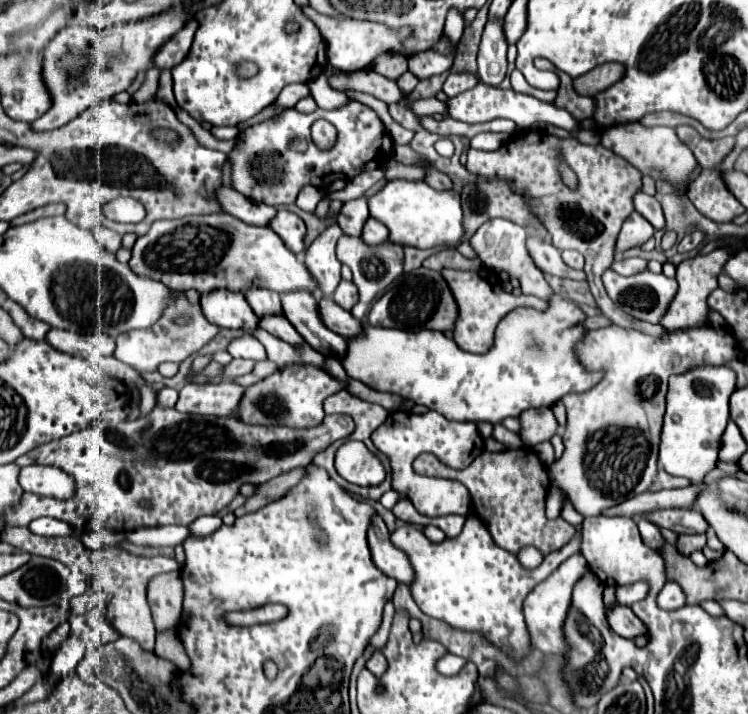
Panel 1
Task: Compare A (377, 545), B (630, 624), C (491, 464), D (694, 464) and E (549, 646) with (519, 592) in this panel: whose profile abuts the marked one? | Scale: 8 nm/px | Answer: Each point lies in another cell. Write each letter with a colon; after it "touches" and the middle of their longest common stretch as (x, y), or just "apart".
A: touches (405, 554)
B: apart
C: touches (491, 535)
D: apart
E: touches (531, 591)

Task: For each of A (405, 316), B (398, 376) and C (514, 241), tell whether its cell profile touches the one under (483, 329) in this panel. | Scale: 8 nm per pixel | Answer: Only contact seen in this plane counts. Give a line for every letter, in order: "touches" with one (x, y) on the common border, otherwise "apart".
A: touches (453, 298)
B: touches (496, 328)
C: touches (535, 296)

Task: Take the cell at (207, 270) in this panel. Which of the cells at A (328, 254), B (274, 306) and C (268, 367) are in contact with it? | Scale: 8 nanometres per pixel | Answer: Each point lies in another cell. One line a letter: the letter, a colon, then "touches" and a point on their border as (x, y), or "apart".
A: touches (311, 276)
B: touches (263, 286)
C: apart

